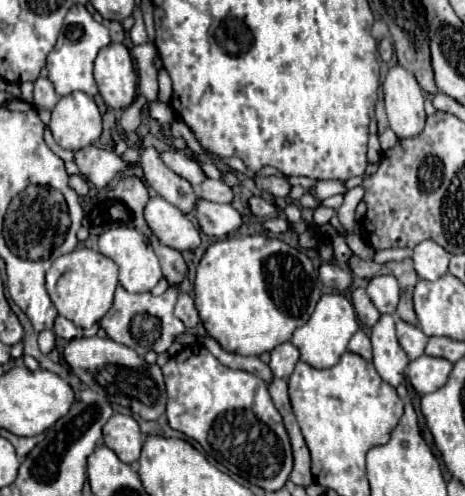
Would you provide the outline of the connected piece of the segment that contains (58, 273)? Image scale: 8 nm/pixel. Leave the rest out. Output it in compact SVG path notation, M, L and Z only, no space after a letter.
M77 246L73 252L53 260L47 274L47 292L57 312L69 318L77 328L91 328L99 322L113 304L113 292L117 288L117 264L97 250Z

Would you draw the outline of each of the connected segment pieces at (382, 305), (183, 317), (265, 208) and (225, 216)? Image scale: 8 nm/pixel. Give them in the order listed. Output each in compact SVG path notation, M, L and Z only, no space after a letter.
M391 274L373 276L367 284L367 296L381 314L395 314L399 302L399 284Z
M185 292L179 294L177 306L175 306L175 316L185 324L185 328L195 328L199 324L199 314L193 304L193 298Z
M251 196L247 200L247 206L249 206L249 210L251 210L253 216L265 216L265 218L269 218L275 212L275 206L269 200L261 198L261 196Z
M199 198L195 206L195 216L199 228L207 236L215 236L215 238L225 238L241 226L241 216L231 204L215 204Z

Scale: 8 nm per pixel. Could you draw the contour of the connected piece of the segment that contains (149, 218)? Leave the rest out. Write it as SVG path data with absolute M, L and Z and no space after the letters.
M153 196L145 204L145 222L161 244L179 252L193 250L201 242L197 226L179 208L161 196Z

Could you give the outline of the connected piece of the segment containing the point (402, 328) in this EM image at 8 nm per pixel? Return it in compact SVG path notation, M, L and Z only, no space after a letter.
M397 320L397 338L409 360L419 358L427 346L427 336L421 332L421 328L403 320Z

